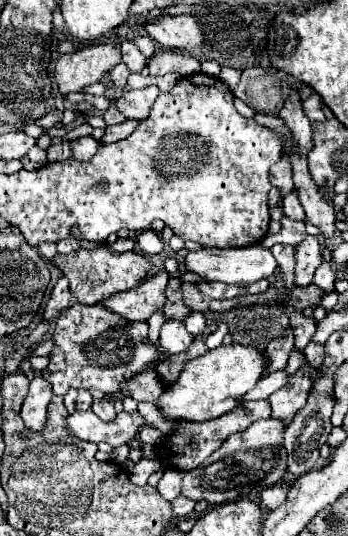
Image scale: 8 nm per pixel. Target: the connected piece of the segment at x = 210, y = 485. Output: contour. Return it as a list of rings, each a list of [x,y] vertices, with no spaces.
[[[269,417],[251,423],[245,431],[239,431],[223,441],[223,445],[203,461],[195,471],[183,473],[181,493],[193,501],[205,499],[209,505],[223,505],[235,501],[241,495],[251,495],[261,487],[279,483],[287,473],[287,451],[283,447],[285,425],[281,419]]]

